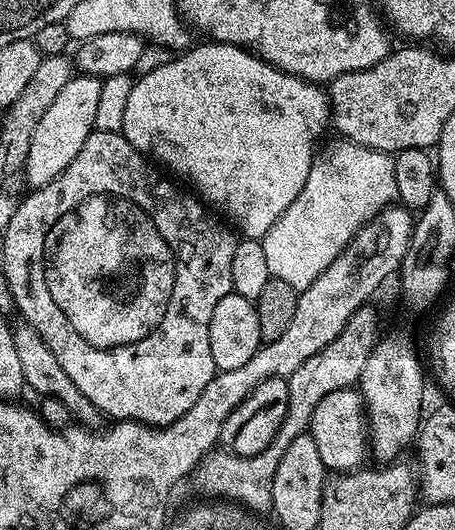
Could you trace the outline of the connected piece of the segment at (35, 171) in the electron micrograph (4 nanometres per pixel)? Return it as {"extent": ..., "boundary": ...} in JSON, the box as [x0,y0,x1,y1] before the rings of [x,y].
{"extent":[23,74,102,189],"boundary":[[[74,74],[67,85],[63,85],[59,97],[51,101],[47,113],[39,117],[39,125],[35,125],[31,149],[27,149],[27,161],[23,168],[23,176],[30,183],[30,188],[36,189],[55,181],[55,177],[59,177],[59,173],[63,173],[63,169],[67,169],[67,165],[75,161],[75,153],[83,149],[83,141],[87,141],[87,137],[97,126],[101,85],[102,80],[96,75]]]}

